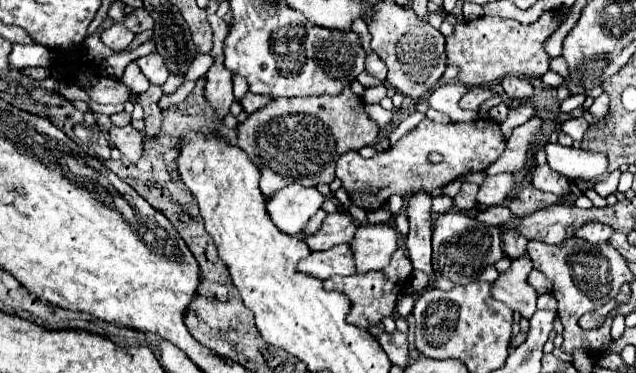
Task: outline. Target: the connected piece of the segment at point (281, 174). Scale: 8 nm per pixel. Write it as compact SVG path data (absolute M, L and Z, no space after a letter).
M343 88L337 96L297 96L297 98L275 98L261 110L249 114L249 118L239 126L239 142L241 150L247 152L251 162L261 170L261 192L269 198L275 190L281 190L289 184L317 186L331 184L335 178L335 162L337 156L349 150L361 150L363 146L373 146L379 136L379 126L367 116L363 100L351 92L351 88Z

